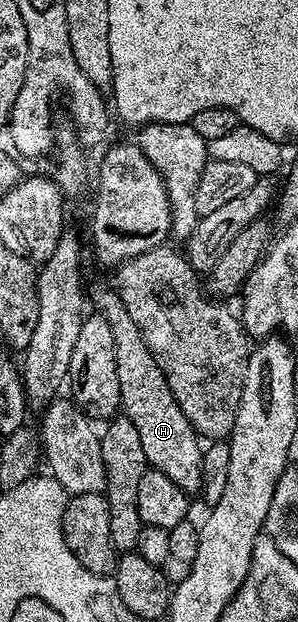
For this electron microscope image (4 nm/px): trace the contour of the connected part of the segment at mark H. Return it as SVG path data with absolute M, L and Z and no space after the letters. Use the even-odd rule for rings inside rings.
M94 284L91 288L89 285L88 300L89 303L90 300L94 303L93 311L103 316L112 326L112 342L116 346L116 378L120 378L120 398L122 399L120 408L140 434L140 446L144 446L147 465L168 474L168 478L172 478L172 482L176 482L176 486L180 486L188 494L197 493L202 487L203 445L200 443L198 433L190 424L190 419L186 417L184 410L180 410L156 358L152 358L152 350L148 350L148 342L144 342L140 326L132 322L124 302L111 285L110 288L106 284Z

